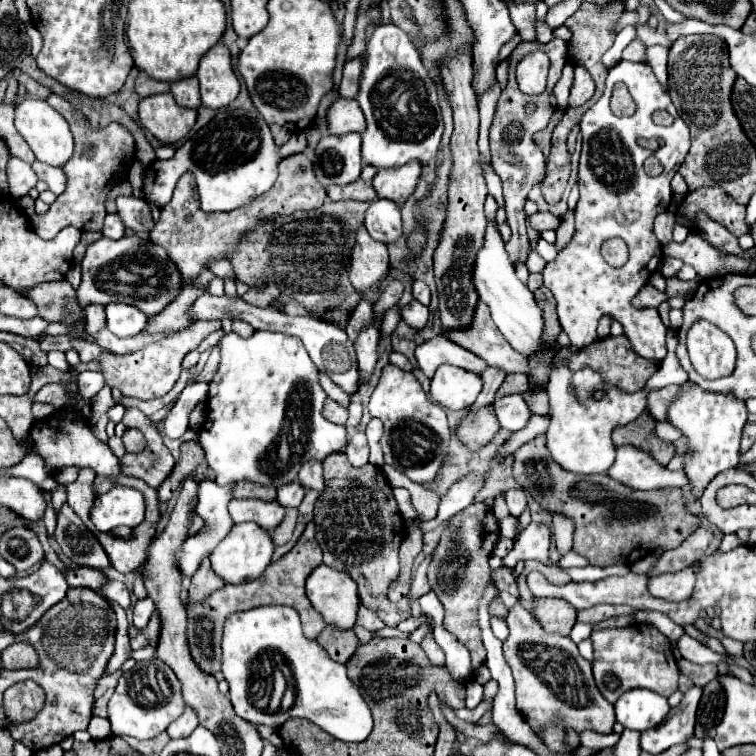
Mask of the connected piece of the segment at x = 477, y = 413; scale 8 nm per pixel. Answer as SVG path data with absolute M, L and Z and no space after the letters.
M485 406L481 410L469 410L461 424L455 428L455 434L471 452L479 452L495 438L499 430L501 426L493 414L493 406Z

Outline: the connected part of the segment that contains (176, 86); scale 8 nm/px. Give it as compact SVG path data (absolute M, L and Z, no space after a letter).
M197 76L183 78L179 82L171 84L171 94L181 106L187 108L199 108L201 106L201 96L199 96L199 80Z

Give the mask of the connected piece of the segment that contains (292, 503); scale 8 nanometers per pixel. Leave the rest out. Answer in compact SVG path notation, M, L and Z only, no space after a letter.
M289 482L277 488L277 502L285 508L297 508L305 496L305 488L299 482Z

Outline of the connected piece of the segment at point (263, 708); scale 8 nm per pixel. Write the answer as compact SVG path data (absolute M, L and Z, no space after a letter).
M261 606L235 612L227 618L223 634L223 676L229 682L229 698L235 712L251 724L279 728L289 718L299 716L343 742L363 742L373 730L371 710L357 686L347 678L345 666L331 660L317 640L303 636L299 614L291 606Z

